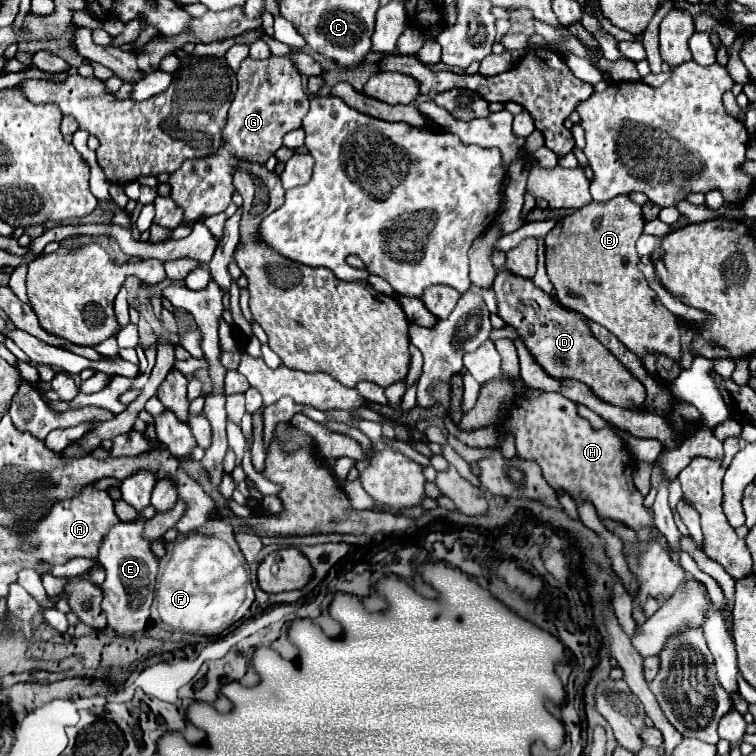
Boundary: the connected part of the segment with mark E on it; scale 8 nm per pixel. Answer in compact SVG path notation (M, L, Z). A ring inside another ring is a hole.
M136 519L130 523L118 523L106 535L98 561L106 571L106 581L102 585L104 601L102 609L108 615L108 627L118 635L130 635L144 631L150 619L150 605L154 599L154 579L158 571L158 559L150 551L150 543L142 539L146 519Z

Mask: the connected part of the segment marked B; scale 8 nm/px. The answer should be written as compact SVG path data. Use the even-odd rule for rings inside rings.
M628 195L604 203L592 201L558 219L556 227L546 235L546 273L564 307L606 327L638 357L660 353L680 361L678 319L660 303L638 269L636 241L642 227L640 205L632 203Z

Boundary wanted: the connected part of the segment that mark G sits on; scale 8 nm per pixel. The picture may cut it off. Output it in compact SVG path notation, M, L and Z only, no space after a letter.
M246 57L236 73L238 77L238 91L230 103L228 109L228 121L222 133L222 145L216 153L212 153L210 157L200 157L200 159L188 159L182 163L182 167L178 171L174 171L170 175L170 197L176 201L176 205L184 211L184 221L202 221L204 217L222 213L230 203L232 203L232 195L234 195L234 173L240 165L240 161L250 161L250 163L260 163L264 165L268 161L268 157L272 157L280 147L282 147L282 139L288 131L294 131L298 127L302 127L302 117L308 113L310 109L310 99L302 87L302 75L296 69L294 61L290 57L268 57L268 59L252 59Z

